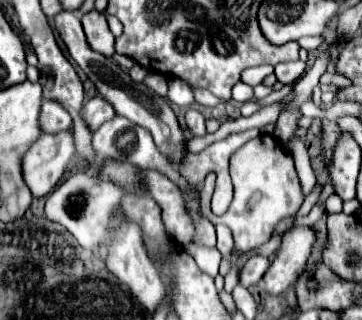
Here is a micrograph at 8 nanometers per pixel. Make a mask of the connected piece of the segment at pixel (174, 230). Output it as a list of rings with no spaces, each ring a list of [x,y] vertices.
[[[146,172],[146,186],[148,186],[148,194],[162,208],[162,220],[170,240],[178,246],[190,242],[194,226],[186,214],[180,188],[160,172]]]

